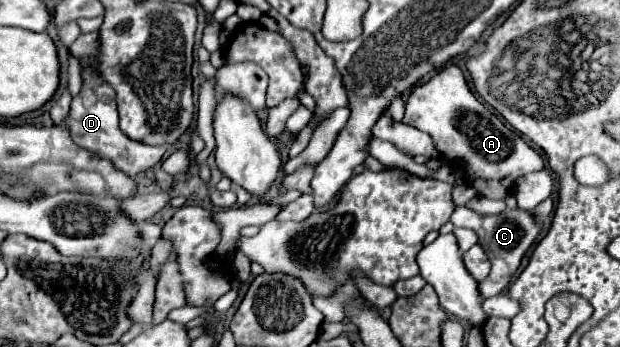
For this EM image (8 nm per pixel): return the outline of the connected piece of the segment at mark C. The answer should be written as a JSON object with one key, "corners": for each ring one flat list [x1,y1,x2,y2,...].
{"corners":[[457,207,453,217,451,217,451,223,455,227,467,227,467,229,475,231,477,237,479,237,479,243,483,245,483,249,489,251,491,273,483,283,479,283,479,289,481,289,483,297,499,295,509,287,509,283,511,283,513,275,517,273,517,267,519,267,525,251,531,247,531,243,535,241,535,237,541,231,541,225,543,225,531,211,525,211,521,207,505,209,499,215,485,215,485,217,471,211,469,207]]}

